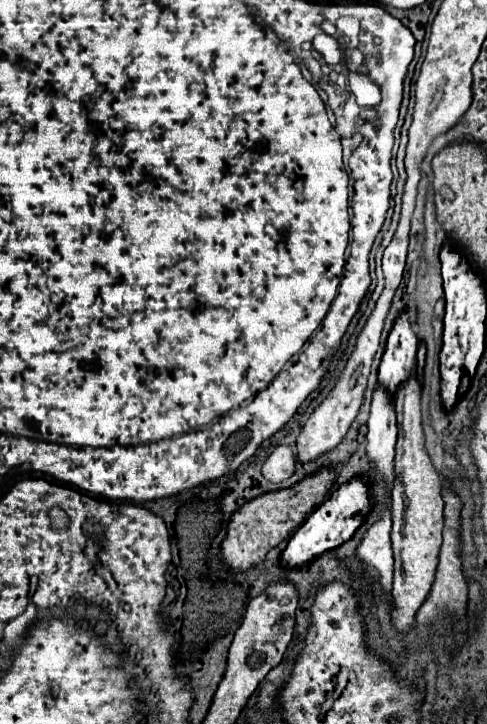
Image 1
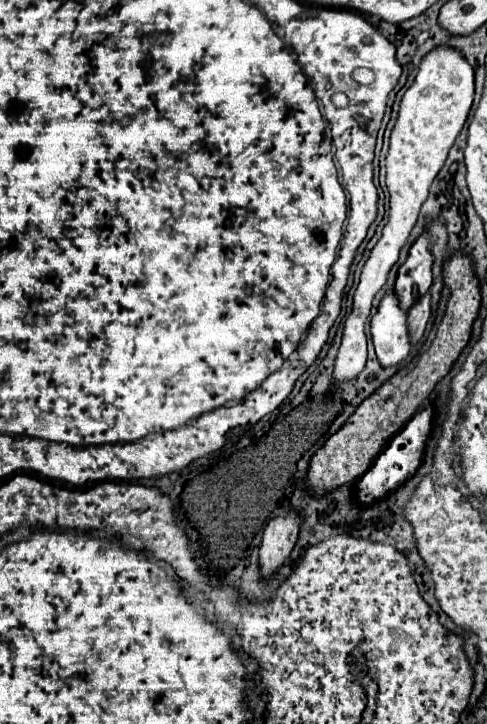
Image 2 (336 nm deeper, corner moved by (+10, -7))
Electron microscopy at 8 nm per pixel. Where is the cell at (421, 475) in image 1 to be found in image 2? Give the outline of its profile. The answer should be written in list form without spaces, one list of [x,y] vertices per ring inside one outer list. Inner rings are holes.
[[[426,292],[426,294],[410,308],[408,322],[410,322],[410,338],[412,338],[412,344],[416,344],[416,342],[422,338],[430,314],[432,314],[432,308],[430,308],[430,294]]]

